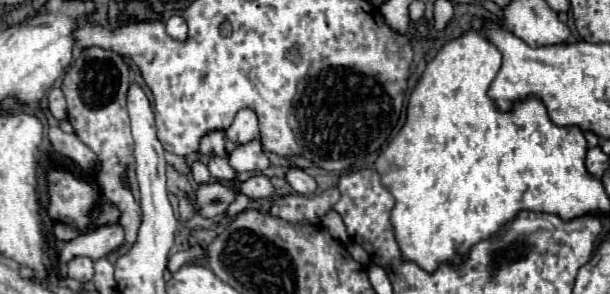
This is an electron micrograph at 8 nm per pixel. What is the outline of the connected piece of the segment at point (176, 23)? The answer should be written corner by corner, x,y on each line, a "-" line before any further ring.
171,16
167,20
167,34
175,40
185,40
187,38
187,22
181,16

